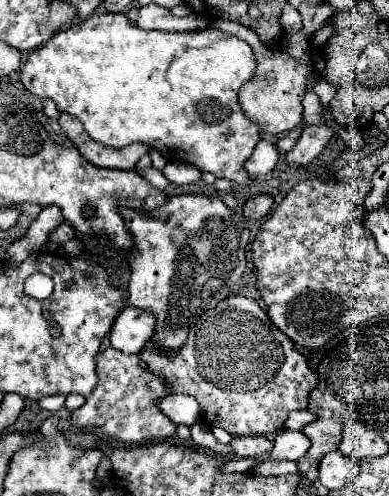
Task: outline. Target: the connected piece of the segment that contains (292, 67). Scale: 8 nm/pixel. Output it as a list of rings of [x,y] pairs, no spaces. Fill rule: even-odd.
[[[218,18],[212,22],[212,26],[252,46],[252,52],[256,58],[256,72],[254,72],[254,78],[250,78],[250,82],[246,82],[246,86],[242,86],[240,90],[240,106],[246,112],[246,116],[252,122],[256,122],[266,134],[282,134],[282,132],[290,132],[292,128],[296,128],[302,122],[302,110],[304,110],[302,98],[306,94],[306,80],[314,70],[312,62],[308,64],[308,62],[296,60],[284,50],[278,50],[278,52],[268,50],[266,46],[262,46],[258,36],[242,24]]]

